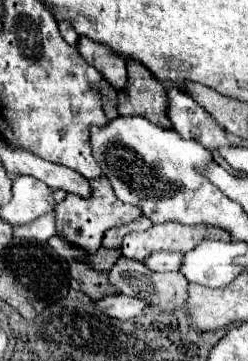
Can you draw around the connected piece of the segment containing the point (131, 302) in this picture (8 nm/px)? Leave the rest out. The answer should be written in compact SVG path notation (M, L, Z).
M108 295L108 297L100 299L96 305L98 305L100 311L104 311L106 315L110 315L114 319L120 319L120 321L136 319L148 307L144 303L144 299L140 299L140 297L128 297L128 295Z

